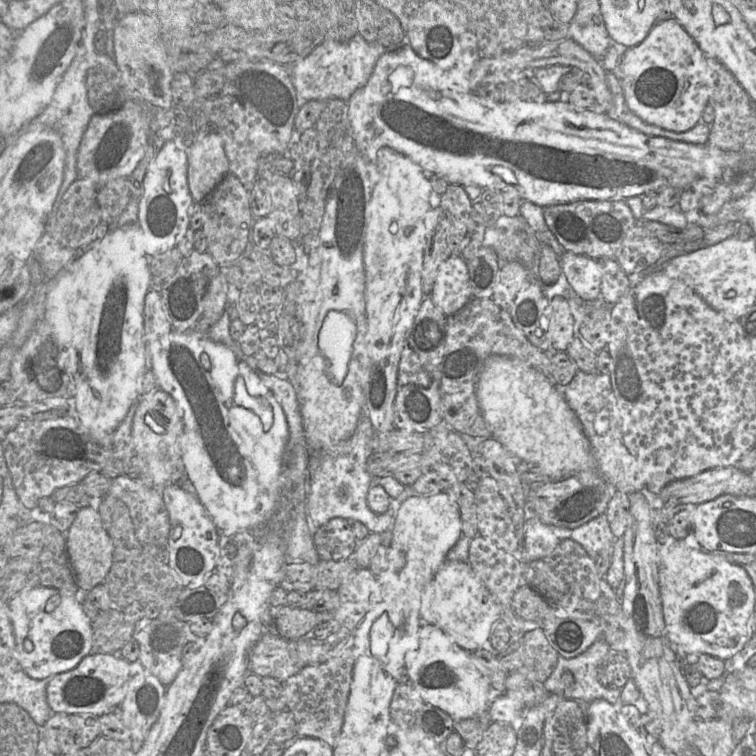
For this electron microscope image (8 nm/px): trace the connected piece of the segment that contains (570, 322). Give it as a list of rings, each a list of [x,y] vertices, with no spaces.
[[[562,296],[551,300],[550,347],[553,351],[567,352],[574,338],[574,317],[569,303]]]

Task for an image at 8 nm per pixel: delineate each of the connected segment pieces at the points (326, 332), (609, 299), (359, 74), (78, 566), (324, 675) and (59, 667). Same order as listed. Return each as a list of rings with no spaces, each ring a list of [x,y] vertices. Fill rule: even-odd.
[[[332,310],[326,315],[319,348],[328,361],[329,377],[336,385],[343,383],[348,374],[356,336],[356,324],[347,314]]]
[[[607,258],[597,261],[601,261],[603,268],[600,298],[607,305],[614,305],[627,294],[631,280],[616,259]]]
[[[358,36],[349,43],[332,39],[294,68],[292,81],[303,100],[349,100],[366,84],[379,56],[373,46]]]
[[[96,502],[79,509],[66,533],[66,551],[79,588],[90,591],[104,582],[112,564],[113,542],[104,528]]]
[[[354,646],[321,664],[302,668],[282,682],[286,709],[294,715],[298,737],[312,737],[335,747],[344,723],[355,665]]]
[[[35,586],[23,589],[8,600],[11,621],[16,640],[16,658],[20,668],[33,679],[50,679],[52,676],[75,668],[90,654],[93,645],[92,621],[85,614],[75,593],[59,591],[56,588]],[[60,595],[60,604],[53,610],[46,610],[46,603],[52,596]]]

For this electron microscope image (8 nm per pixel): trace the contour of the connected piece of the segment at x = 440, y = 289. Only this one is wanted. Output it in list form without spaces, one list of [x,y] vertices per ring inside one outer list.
[[[461,255],[451,256],[440,265],[430,298],[447,317],[473,298],[467,264]]]

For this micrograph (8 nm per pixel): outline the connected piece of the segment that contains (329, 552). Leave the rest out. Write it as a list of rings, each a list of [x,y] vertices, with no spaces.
[[[336,517],[314,533],[317,554],[324,561],[351,560],[358,547],[352,522]]]

